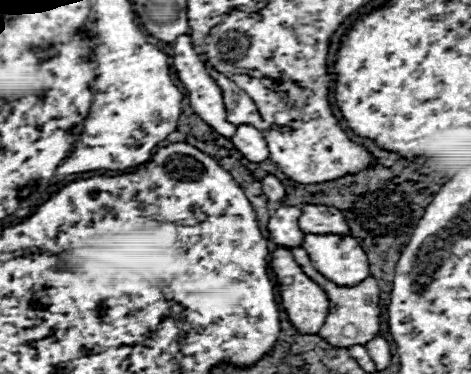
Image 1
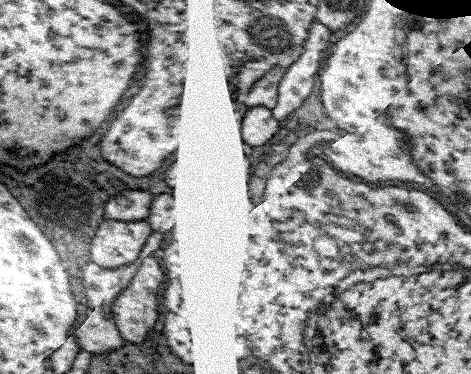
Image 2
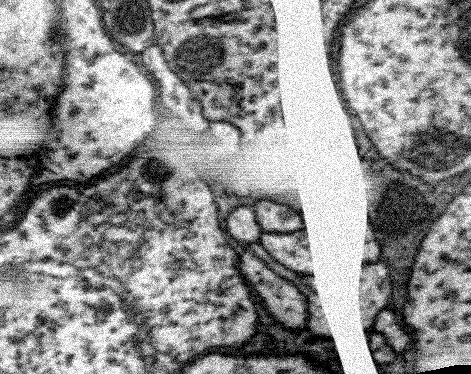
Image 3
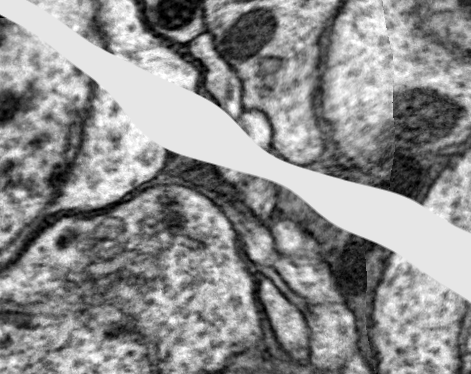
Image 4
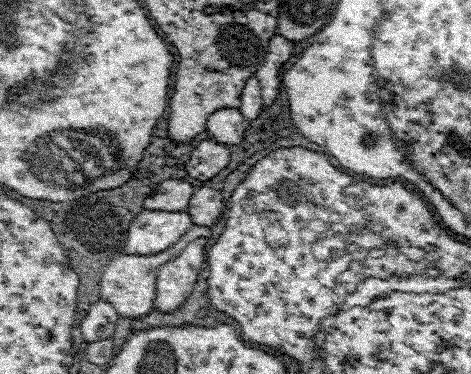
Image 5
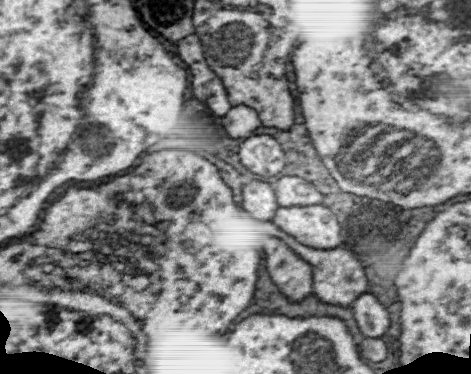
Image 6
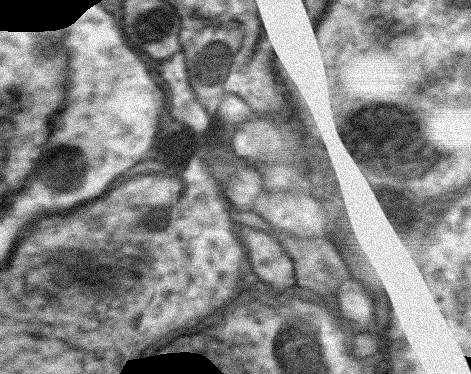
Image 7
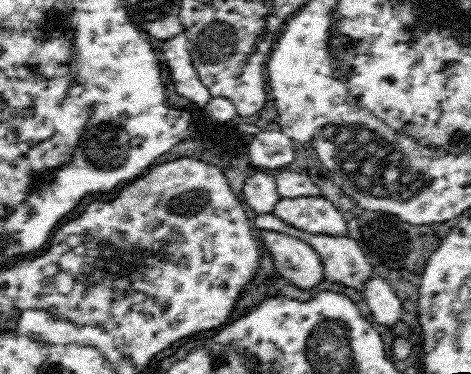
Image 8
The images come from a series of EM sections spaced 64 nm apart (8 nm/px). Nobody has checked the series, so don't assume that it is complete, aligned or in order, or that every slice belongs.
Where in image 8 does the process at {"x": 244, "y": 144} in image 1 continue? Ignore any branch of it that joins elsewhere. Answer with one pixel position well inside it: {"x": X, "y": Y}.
{"x": 222, "y": 111}

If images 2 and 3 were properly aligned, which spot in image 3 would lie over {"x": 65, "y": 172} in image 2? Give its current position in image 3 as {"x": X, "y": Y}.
{"x": 399, "y": 173}

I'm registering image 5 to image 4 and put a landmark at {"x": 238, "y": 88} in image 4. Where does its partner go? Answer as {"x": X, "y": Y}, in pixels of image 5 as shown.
{"x": 246, "y": 94}

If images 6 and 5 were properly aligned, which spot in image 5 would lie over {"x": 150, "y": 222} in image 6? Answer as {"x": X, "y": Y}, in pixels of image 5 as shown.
{"x": 320, "y": 222}

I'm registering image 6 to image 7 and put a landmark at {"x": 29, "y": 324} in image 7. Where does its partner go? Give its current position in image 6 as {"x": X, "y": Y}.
{"x": 44, "y": 306}

